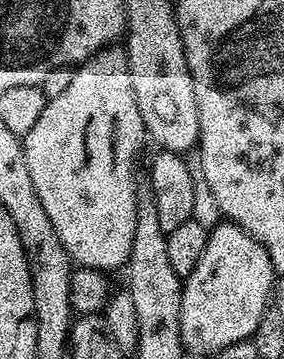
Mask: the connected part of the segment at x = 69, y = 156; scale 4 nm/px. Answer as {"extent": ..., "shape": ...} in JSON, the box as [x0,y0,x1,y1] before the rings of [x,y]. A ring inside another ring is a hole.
{"extent":[23,44,147,272],"shape":[[[110,44],[105,49],[100,50],[92,58],[80,63],[73,70],[71,84],[67,84],[67,89],[59,96],[48,99],[43,113],[39,115],[39,121],[31,127],[31,132],[23,136],[25,148],[25,159],[27,160],[27,172],[31,172],[31,184],[35,184],[35,192],[39,192],[39,200],[43,203],[43,209],[47,212],[47,217],[51,219],[51,224],[63,240],[63,248],[69,254],[70,259],[77,266],[97,269],[104,272],[117,270],[128,263],[131,256],[131,240],[135,240],[135,212],[137,211],[137,188],[138,179],[133,179],[133,165],[137,162],[137,149],[147,142],[143,116],[139,116],[139,104],[135,100],[135,88],[131,84],[131,72],[129,71],[129,58],[120,45]]]}

